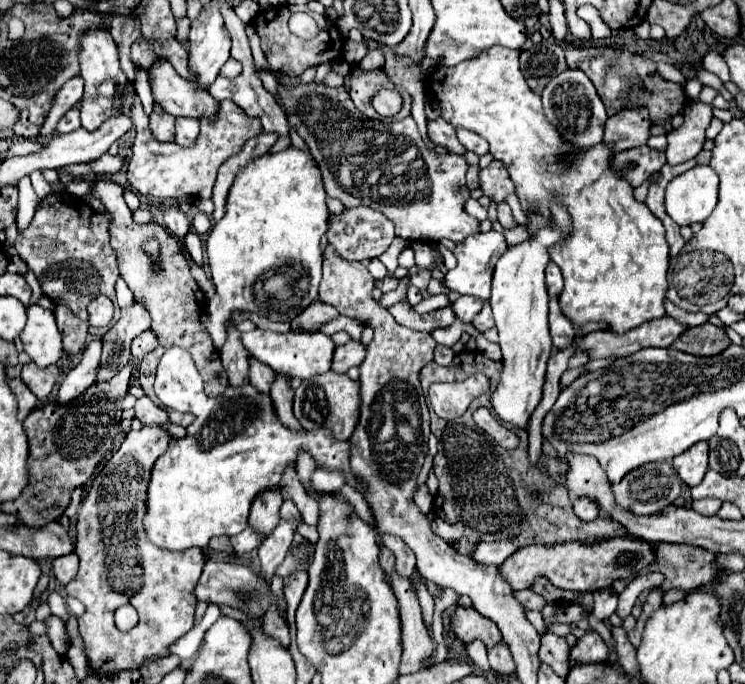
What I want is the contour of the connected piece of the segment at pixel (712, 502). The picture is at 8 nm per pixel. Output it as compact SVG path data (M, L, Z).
M699 499L699 501L693 501L691 505L697 513L709 517L709 515L715 515L719 509L721 509L721 501L719 499Z

